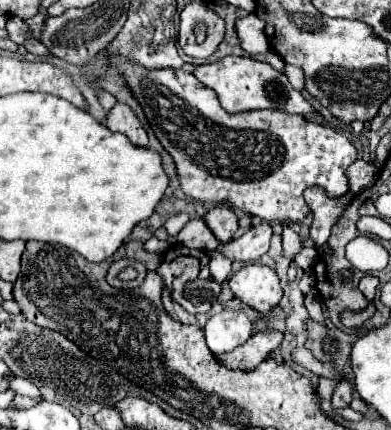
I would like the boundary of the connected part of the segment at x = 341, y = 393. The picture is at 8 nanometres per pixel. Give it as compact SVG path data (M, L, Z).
M343 377L333 391L333 409L347 407L351 403L351 395L353 395L353 385L347 377Z

